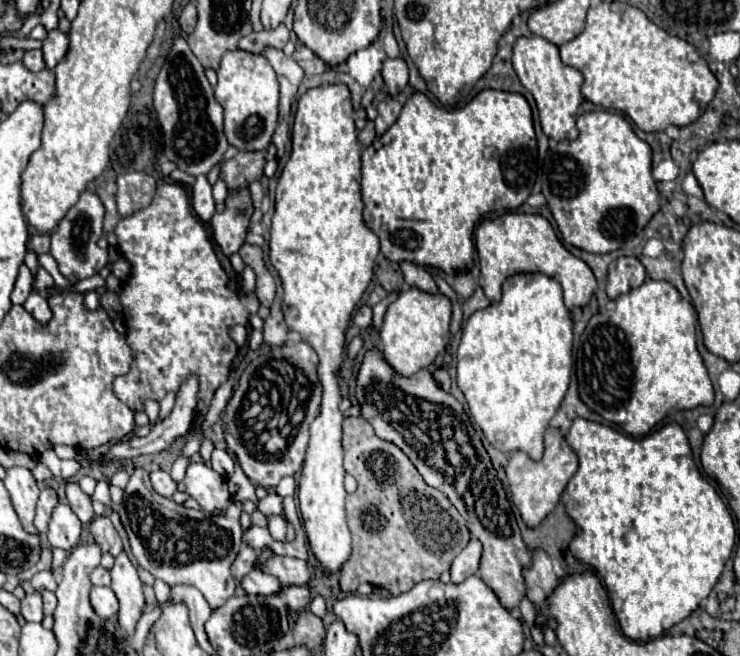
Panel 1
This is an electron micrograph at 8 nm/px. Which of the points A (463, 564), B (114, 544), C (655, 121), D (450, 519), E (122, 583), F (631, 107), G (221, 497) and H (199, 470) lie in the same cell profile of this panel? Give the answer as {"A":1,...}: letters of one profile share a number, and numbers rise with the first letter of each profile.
{"A":1,"B":2,"C":3,"D":4,"E":5,"F":3,"G":6,"H":6}

